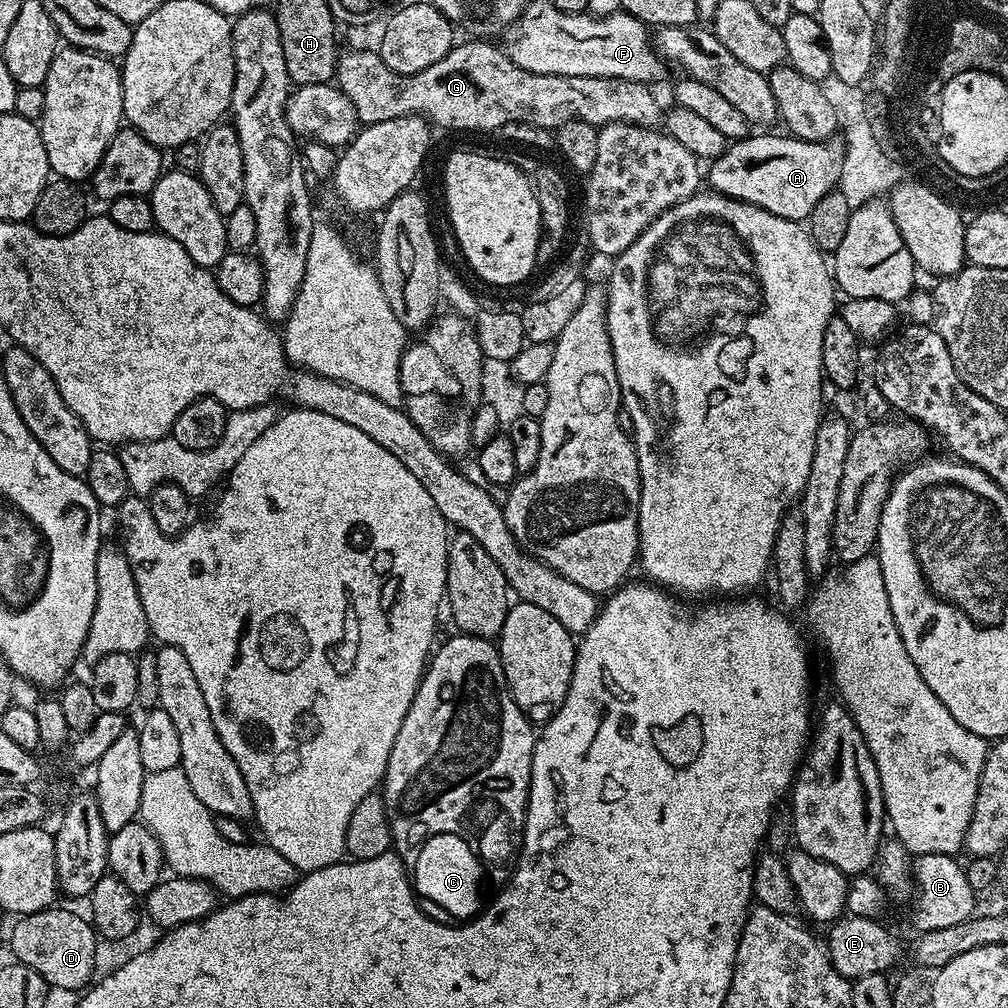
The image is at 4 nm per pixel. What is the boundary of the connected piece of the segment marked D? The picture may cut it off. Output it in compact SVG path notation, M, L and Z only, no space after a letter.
M60 907L43 908L15 921L17 924L12 928L12 952L16 956L13 957L19 963L30 966L30 970L42 974L49 989L61 988L64 992L79 993L87 989L97 975L98 933L85 917L83 920L78 913Z

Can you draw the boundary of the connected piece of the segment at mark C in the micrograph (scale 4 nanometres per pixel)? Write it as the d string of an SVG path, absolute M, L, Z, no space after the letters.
M432 835L426 843L419 845L412 866L413 891L423 901L426 899L442 908L454 920L473 919L481 911L484 904L482 884L486 870L460 835Z

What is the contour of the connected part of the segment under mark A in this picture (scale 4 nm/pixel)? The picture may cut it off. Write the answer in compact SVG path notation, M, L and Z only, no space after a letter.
M749 134L742 140L731 141L724 153L707 165L707 187L723 196L770 210L770 214L778 214L778 218L807 221L810 210L837 187L844 145L836 138L805 144L784 136Z

